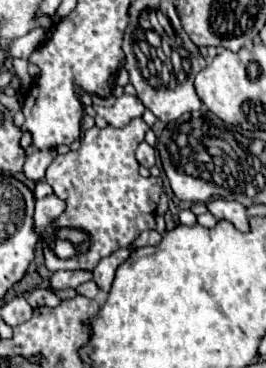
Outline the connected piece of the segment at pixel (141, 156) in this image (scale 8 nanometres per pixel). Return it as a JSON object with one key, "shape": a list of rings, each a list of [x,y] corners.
{"shape":[[[142,142],[142,144],[138,146],[138,150],[136,150],[136,160],[138,160],[142,166],[152,168],[154,162],[156,162],[156,152],[154,152],[154,148],[148,146],[146,142]]]}

